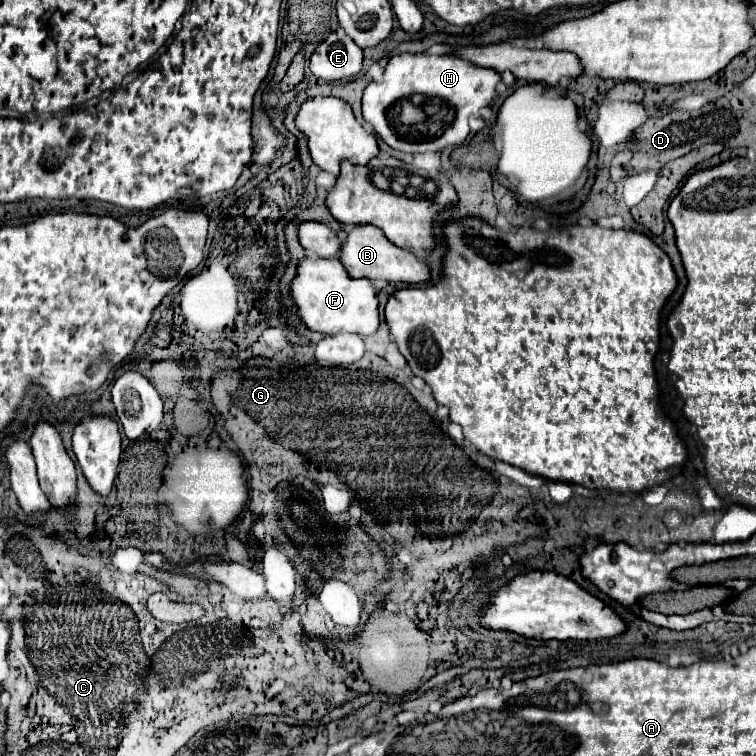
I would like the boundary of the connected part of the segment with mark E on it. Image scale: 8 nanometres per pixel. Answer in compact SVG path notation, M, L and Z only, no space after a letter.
M342 31L328 35L310 57L312 73L322 81L342 81L352 79L362 71L364 51Z

